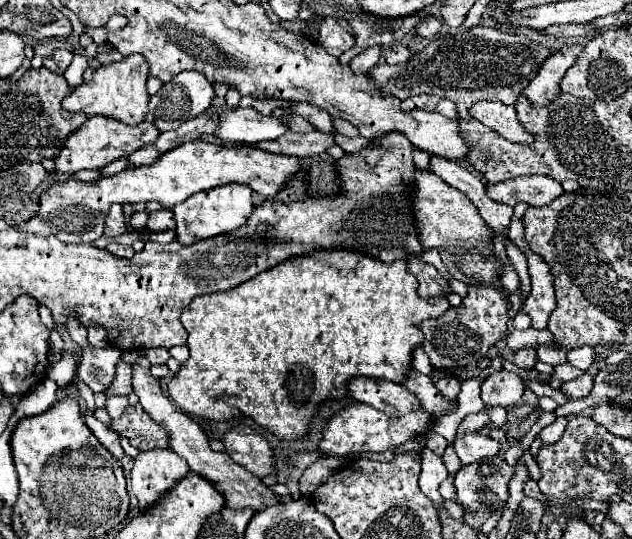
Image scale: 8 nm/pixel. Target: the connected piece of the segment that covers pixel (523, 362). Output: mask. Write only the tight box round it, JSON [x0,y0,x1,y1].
[513,349,537,369]

